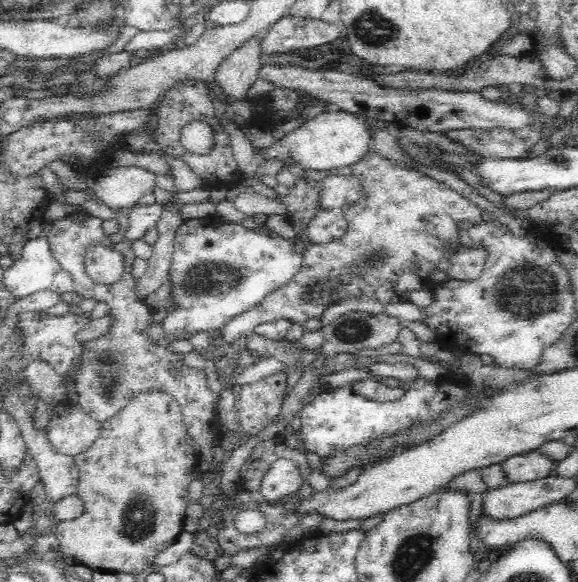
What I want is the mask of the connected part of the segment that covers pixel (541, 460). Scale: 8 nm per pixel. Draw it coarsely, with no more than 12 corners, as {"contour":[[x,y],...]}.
{"contour":[[533,449],[501,463],[510,482],[541,479],[556,461]]}

